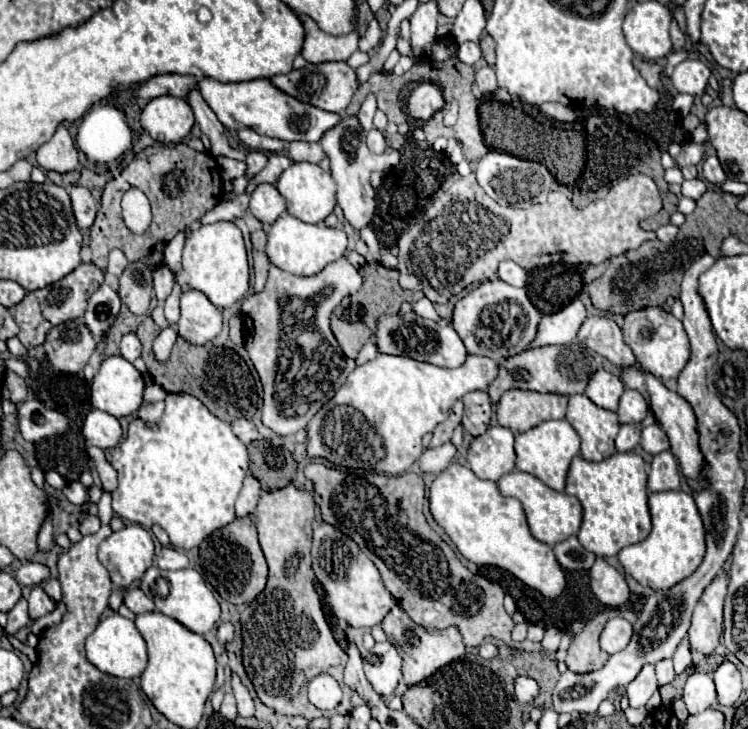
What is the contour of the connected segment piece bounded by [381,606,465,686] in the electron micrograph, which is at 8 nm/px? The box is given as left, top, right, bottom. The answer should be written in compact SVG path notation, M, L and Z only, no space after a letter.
M395 606L385 620L381 622L389 642L397 648L397 652L403 658L403 682L407 686L415 686L421 680L429 678L431 674L435 674L441 666L451 663L451 660L459 658L465 654L465 644L461 640L461 634L457 632L457 628L445 628L437 634L429 634L423 626L415 624L399 606Z

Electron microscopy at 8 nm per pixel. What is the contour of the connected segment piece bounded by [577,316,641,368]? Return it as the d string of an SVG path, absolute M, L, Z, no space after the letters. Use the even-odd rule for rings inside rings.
M587 316L577 332L577 340L619 368L641 368L631 348L623 342L621 328L611 318Z

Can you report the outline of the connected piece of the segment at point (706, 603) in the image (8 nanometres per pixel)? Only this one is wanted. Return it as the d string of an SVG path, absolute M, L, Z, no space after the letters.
M721 572L713 584L703 592L691 620L691 628L687 632L689 648L693 654L711 656L719 646L719 638L723 632L723 600L727 594L727 574Z

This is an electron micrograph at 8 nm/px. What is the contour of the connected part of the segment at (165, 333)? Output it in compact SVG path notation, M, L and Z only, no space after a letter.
M165 328L161 330L161 334L155 338L153 342L153 352L155 352L155 358L165 362L169 358L169 352L171 352L171 346L175 344L177 340L177 332L173 328Z

